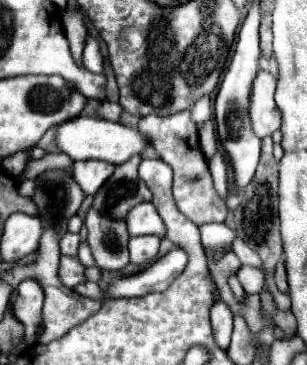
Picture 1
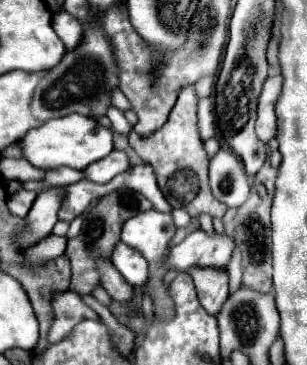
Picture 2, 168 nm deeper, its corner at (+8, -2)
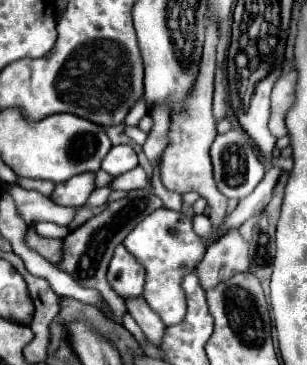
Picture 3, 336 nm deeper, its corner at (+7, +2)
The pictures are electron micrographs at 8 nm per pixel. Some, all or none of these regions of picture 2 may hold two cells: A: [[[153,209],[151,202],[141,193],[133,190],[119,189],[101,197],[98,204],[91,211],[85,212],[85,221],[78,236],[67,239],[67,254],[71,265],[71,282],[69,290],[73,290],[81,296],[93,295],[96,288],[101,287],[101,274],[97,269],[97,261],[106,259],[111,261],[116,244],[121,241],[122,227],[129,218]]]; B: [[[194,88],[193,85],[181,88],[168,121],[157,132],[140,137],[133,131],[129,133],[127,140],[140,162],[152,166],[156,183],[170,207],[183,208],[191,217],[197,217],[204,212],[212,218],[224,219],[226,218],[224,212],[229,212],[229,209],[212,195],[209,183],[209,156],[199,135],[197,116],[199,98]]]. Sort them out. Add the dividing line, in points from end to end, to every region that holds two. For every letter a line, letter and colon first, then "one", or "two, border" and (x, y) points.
A: one
B: one

